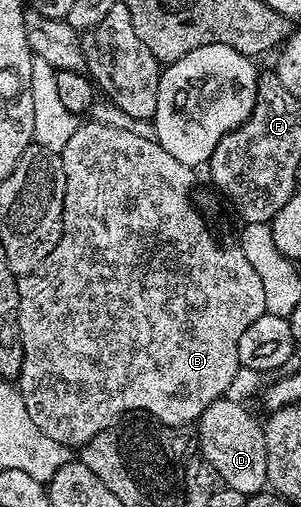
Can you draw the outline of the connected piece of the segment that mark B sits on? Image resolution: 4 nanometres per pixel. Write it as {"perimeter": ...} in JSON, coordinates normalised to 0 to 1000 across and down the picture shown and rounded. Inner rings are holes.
{"perimeter":[[[289,241],[276,249],[272,243],[252,247],[243,268],[229,268],[229,284],[216,284],[203,310],[223,357],[209,396],[209,464],[143,523],[106,540],[63,548],[76,716],[56,759],[83,789],[83,813],[96,813],[110,836],[123,836],[123,844],[136,844],[163,868],[189,868],[226,884],[272,884],[286,872],[309,868],[309,860],[322,860],[322,852],[432,819],[422,817],[432,809],[462,809],[449,813],[472,813],[545,840],[631,842],[661,830],[661,822],[711,791],[757,775],[754,767],[777,757],[781,744],[801,738],[787,679],[801,679],[814,647],[887,617],[880,560],[867,560],[867,544],[854,544],[841,521],[814,513],[804,485],[738,485],[714,471],[711,458],[688,448],[684,434],[661,424],[635,393],[651,337],[601,323],[601,316],[575,316],[575,308],[561,308],[561,300],[548,300],[548,292],[535,292],[512,272],[455,268],[395,245],[365,249],[355,241]]]}

